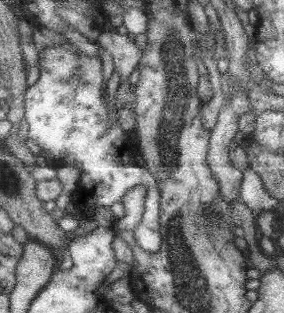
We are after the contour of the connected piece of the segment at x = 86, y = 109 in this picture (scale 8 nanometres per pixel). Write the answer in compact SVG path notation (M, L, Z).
M57 45L42 50L40 68L38 82L26 90L28 137L42 149L51 163L78 168L79 178L71 200L83 217L91 218L100 207L110 208L113 202L121 200L128 188L144 186L143 213L133 231L133 238L142 250L156 252L162 244L158 182L142 162L138 162L136 141L132 141L131 132L120 128L117 116L115 123L108 126L106 104L100 96L100 60L79 50L74 53Z

